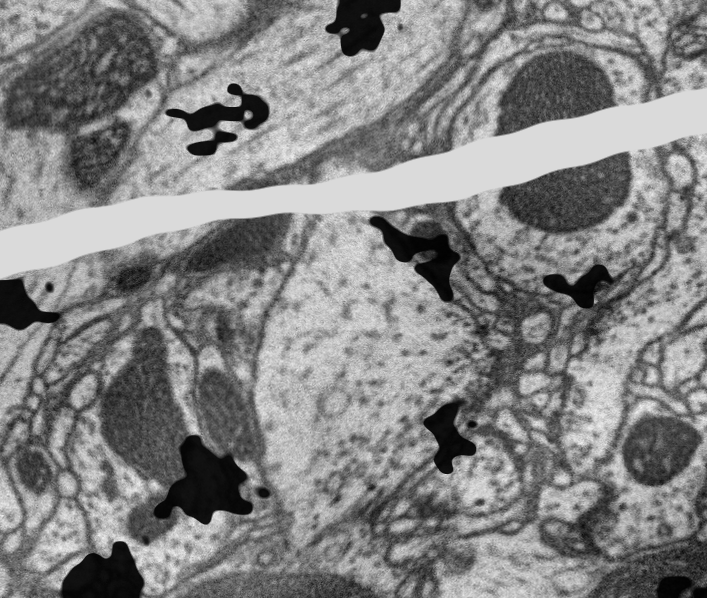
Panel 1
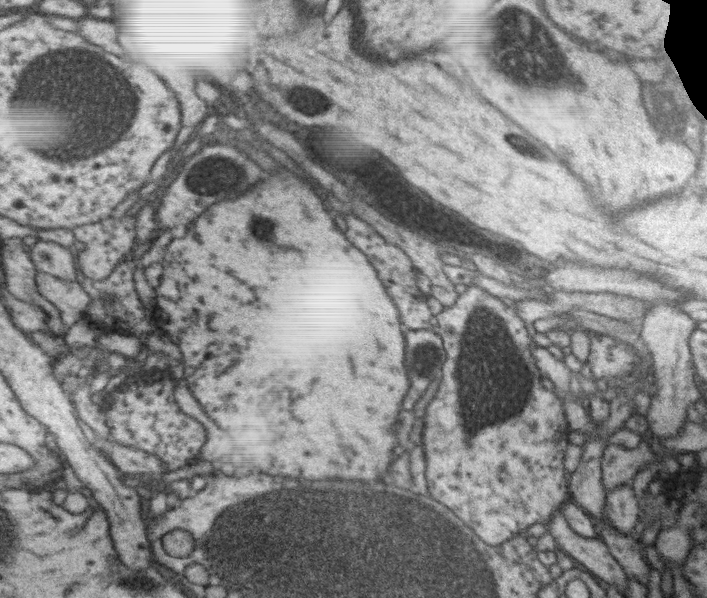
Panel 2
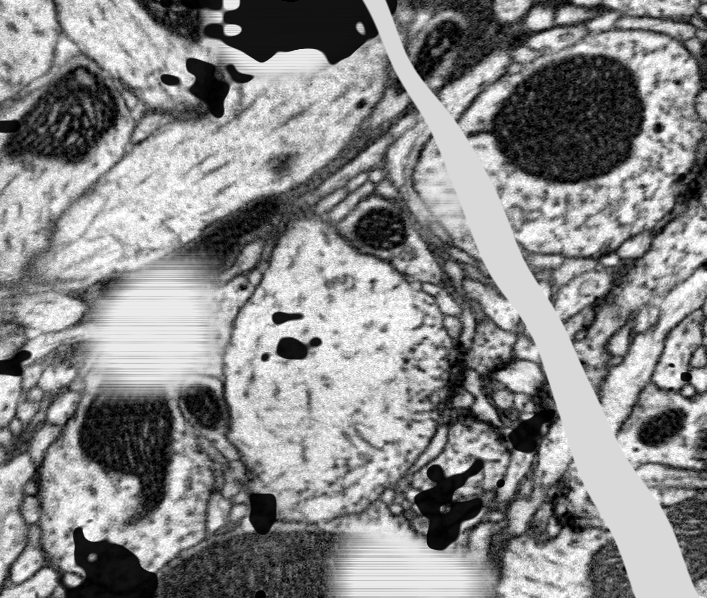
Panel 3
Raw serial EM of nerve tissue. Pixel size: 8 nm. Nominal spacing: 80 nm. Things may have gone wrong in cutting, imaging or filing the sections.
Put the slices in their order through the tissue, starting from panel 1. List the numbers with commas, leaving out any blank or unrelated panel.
1, 3, 2

